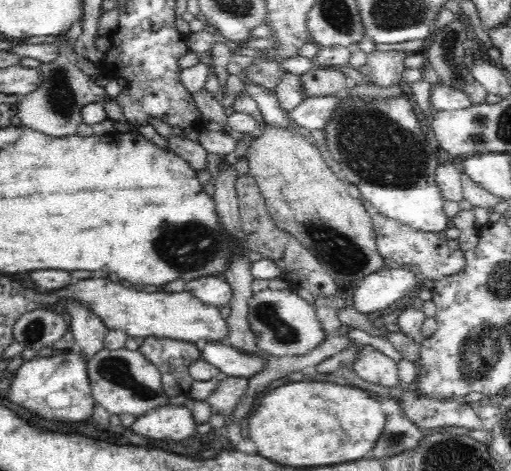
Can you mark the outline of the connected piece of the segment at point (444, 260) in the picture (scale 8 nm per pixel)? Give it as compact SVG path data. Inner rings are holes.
M353 183L347 184L347 190L351 196L363 203L369 213L375 231L375 241L380 255L387 260L390 268L409 269L411 266L420 266L425 278L433 281L440 281L442 278L457 274L465 265L465 252L463 250L451 250L448 240L443 234L433 232L419 232L413 230L400 220L393 220L383 216L369 200L362 196L361 191Z

